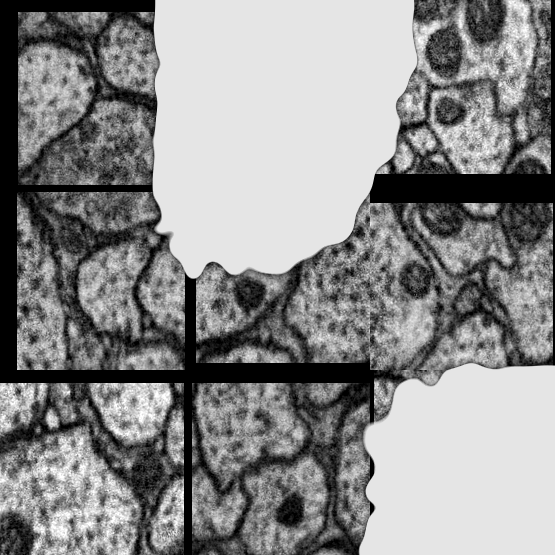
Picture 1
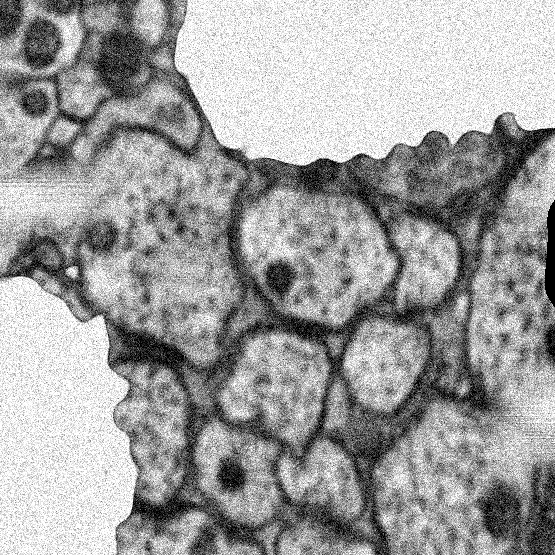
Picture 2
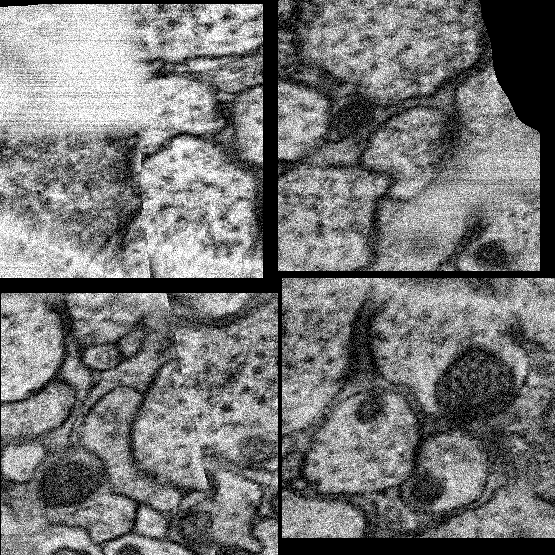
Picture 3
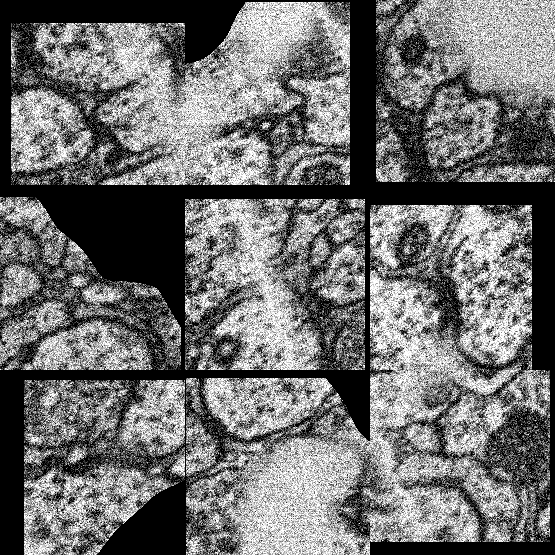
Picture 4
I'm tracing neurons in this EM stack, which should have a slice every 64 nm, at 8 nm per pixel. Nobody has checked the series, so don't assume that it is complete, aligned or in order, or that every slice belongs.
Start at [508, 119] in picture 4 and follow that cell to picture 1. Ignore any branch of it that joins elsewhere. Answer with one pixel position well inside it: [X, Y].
[177, 436]

